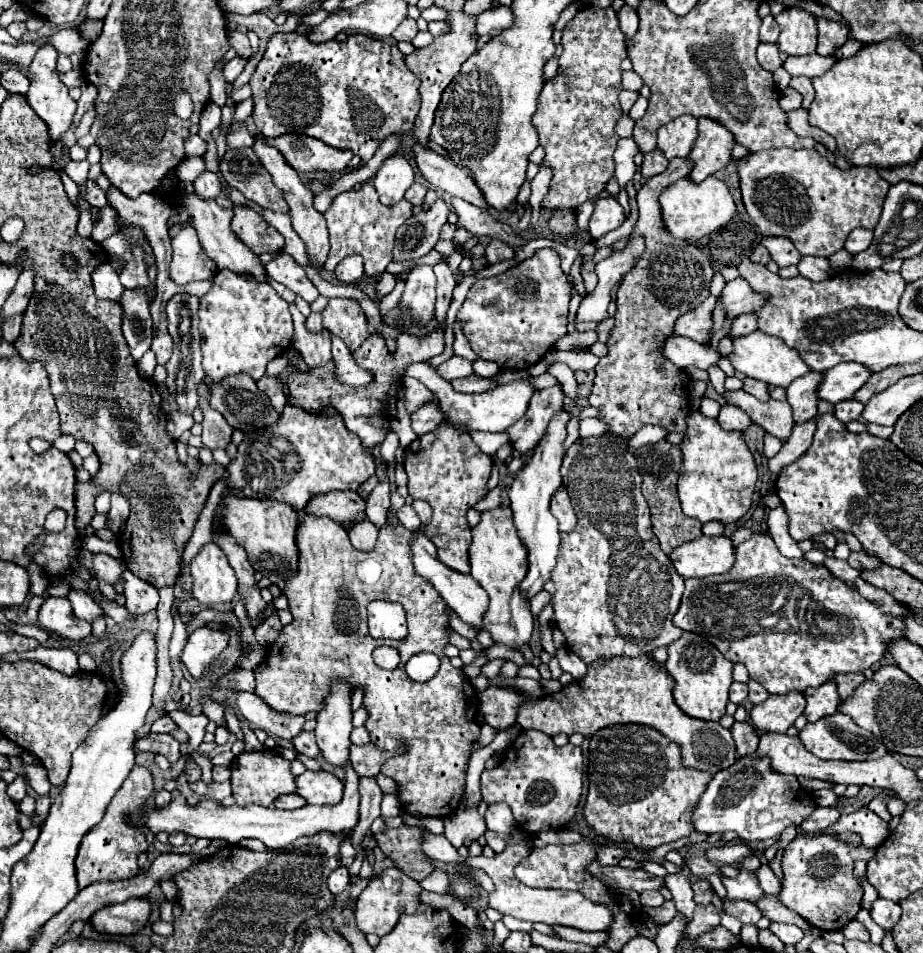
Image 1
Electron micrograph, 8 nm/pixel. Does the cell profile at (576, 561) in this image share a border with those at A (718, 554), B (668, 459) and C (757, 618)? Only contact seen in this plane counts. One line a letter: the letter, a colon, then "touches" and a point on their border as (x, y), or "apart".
A: touches (675, 568)
B: touches (648, 506)
C: touches (678, 607)

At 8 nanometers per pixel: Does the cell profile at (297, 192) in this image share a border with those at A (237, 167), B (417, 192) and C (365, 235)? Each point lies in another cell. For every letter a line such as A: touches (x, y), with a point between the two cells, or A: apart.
A: touches (271, 179)
B: apart
C: touches (326, 259)

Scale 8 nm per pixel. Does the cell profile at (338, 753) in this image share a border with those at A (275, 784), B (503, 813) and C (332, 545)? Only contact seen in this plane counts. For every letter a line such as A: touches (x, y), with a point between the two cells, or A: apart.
A: apart
B: apart
C: touches (329, 690)

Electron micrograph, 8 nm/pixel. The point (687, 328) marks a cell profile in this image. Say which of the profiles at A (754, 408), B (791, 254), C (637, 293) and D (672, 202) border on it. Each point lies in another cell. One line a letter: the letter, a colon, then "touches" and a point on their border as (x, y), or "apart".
A: apart
B: apart
C: touches (687, 312)
D: apart

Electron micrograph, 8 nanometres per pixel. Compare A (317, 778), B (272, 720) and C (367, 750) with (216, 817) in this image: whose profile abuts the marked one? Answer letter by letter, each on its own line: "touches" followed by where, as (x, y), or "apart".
A: touches (327, 804)
B: apart
C: touches (355, 771)

